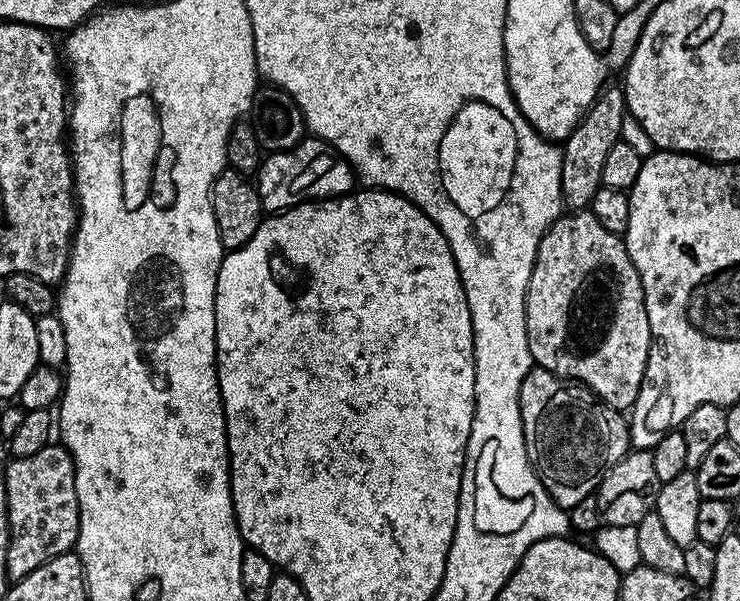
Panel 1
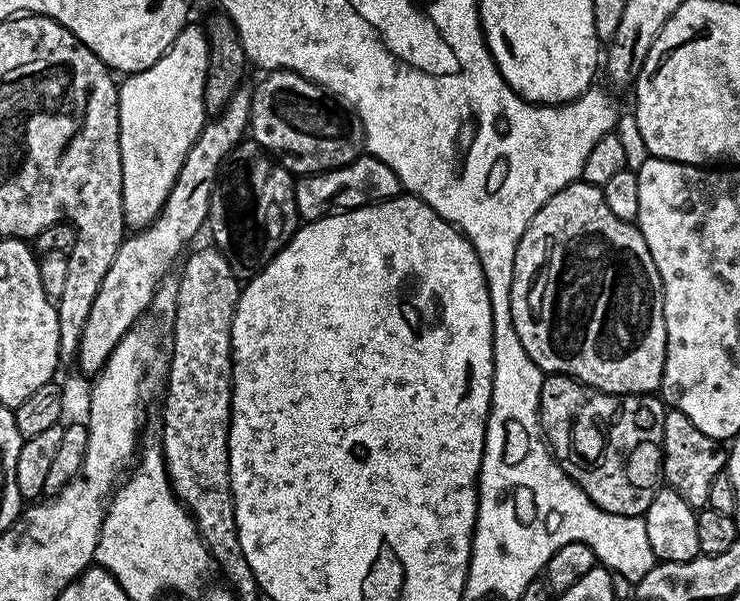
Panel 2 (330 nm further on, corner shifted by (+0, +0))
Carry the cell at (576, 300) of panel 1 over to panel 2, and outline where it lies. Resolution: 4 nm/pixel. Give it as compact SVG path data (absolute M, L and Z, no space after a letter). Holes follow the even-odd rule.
M583 182L567 184L565 188L558 190L558 194L554 194L545 202L542 210L538 210L538 214L534 214L514 254L510 314L514 318L514 330L522 346L526 346L526 354L530 354L530 358L545 374L570 376L589 388L595 388L597 392L608 392L612 396L643 396L655 393L660 387L666 362L666 318L662 278L658 274L658 266L654 266L654 258L650 258L650 246L646 246L646 238L642 238L639 227L633 221L618 218L610 211L610 206L606 206L604 189L601 185Z

